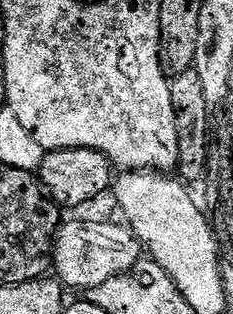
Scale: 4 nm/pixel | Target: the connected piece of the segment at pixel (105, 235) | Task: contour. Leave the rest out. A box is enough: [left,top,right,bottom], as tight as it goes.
[52,222,142,293]

